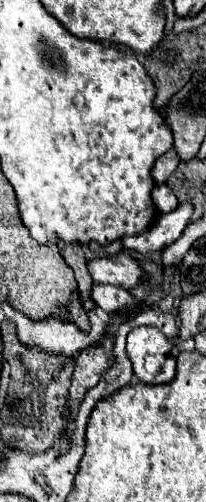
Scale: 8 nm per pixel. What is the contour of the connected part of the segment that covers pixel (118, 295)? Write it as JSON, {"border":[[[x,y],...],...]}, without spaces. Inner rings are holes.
{"border":[[[94,284],[90,290],[90,298],[98,308],[102,308],[108,314],[118,310],[134,310],[136,306],[140,306],[140,302],[132,298],[128,290],[108,284]]]}

